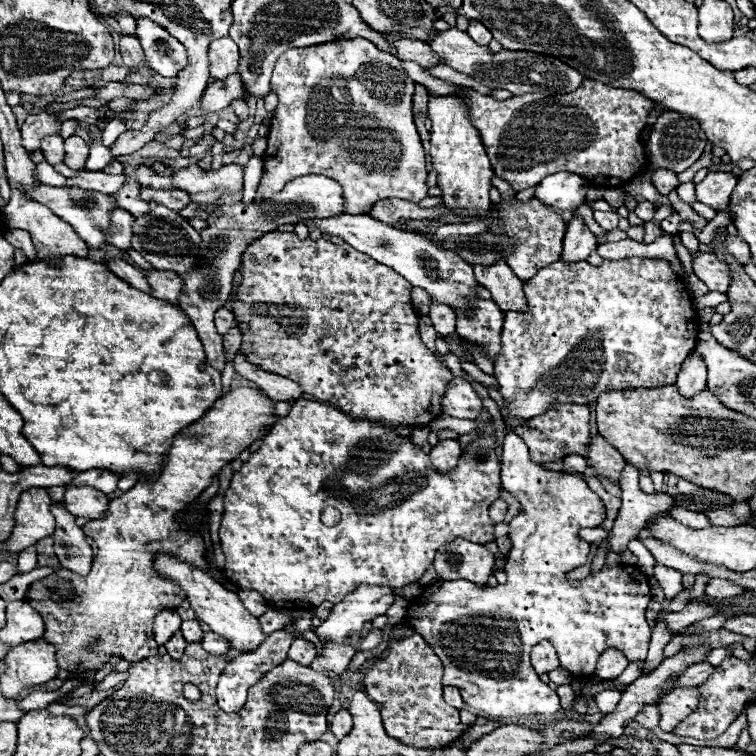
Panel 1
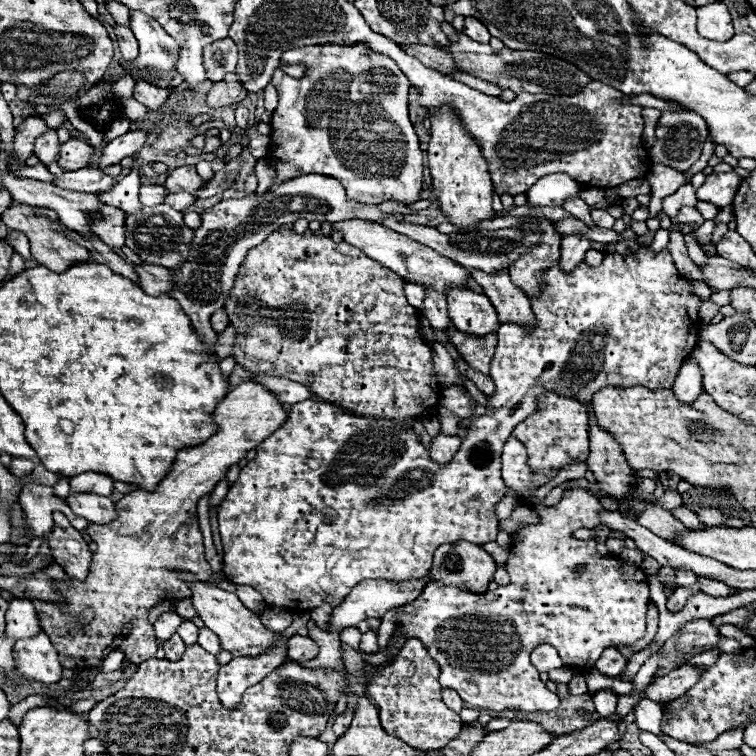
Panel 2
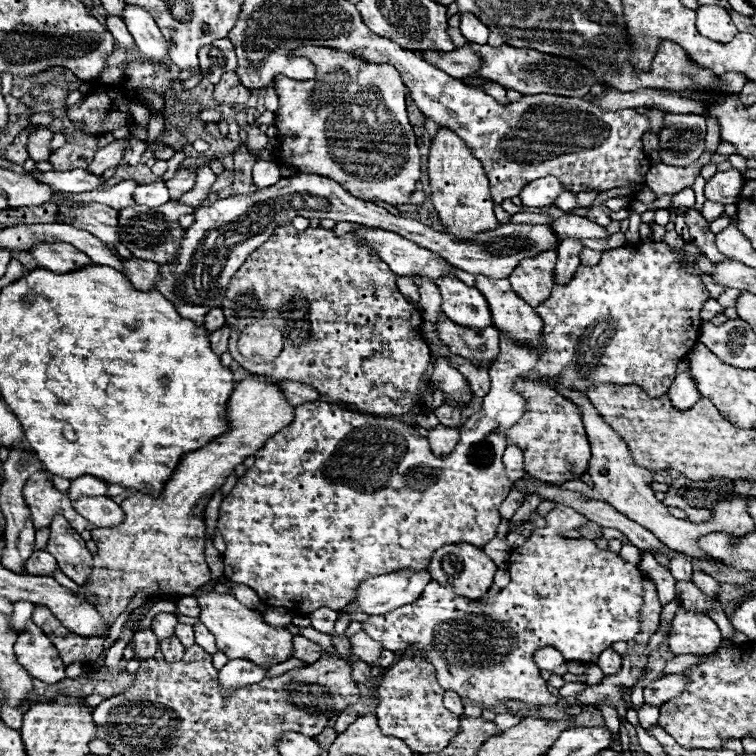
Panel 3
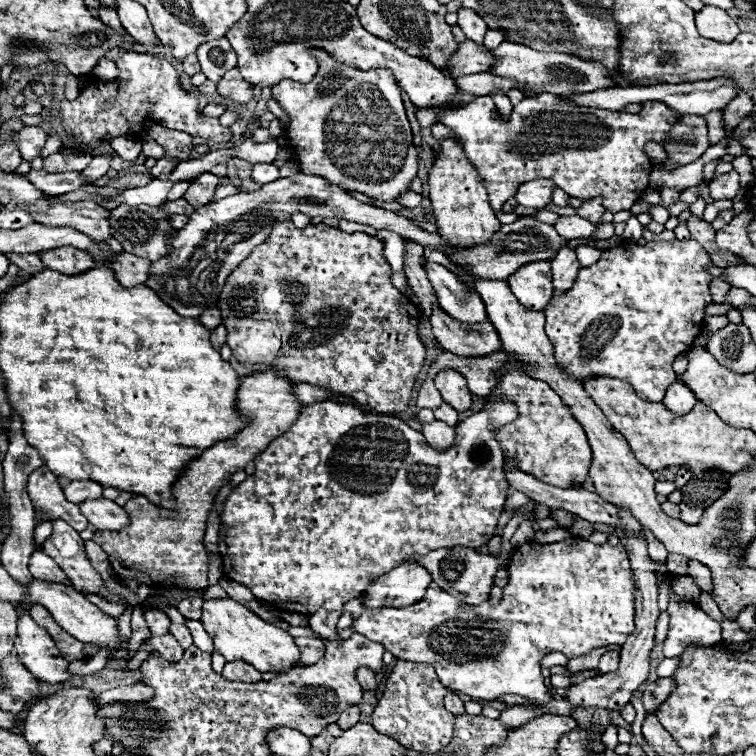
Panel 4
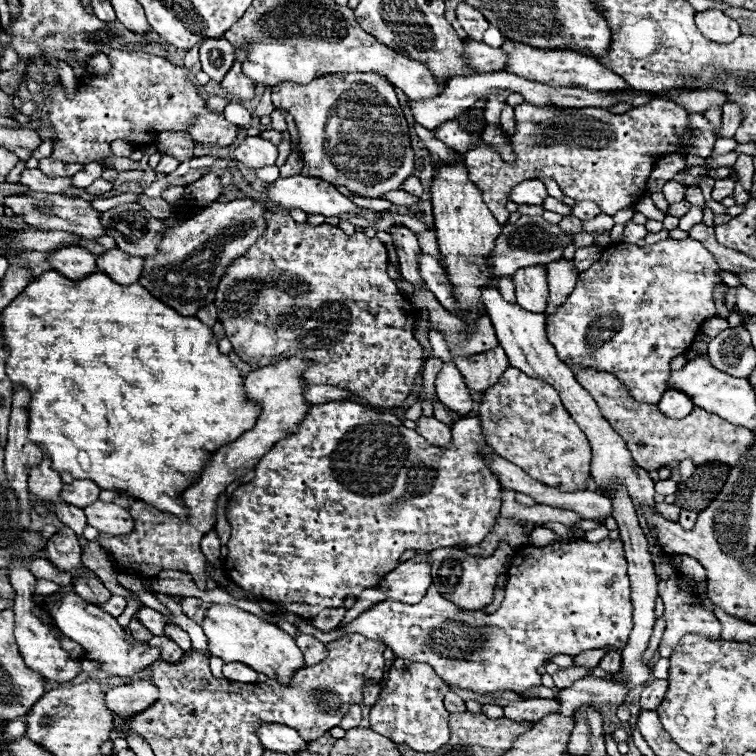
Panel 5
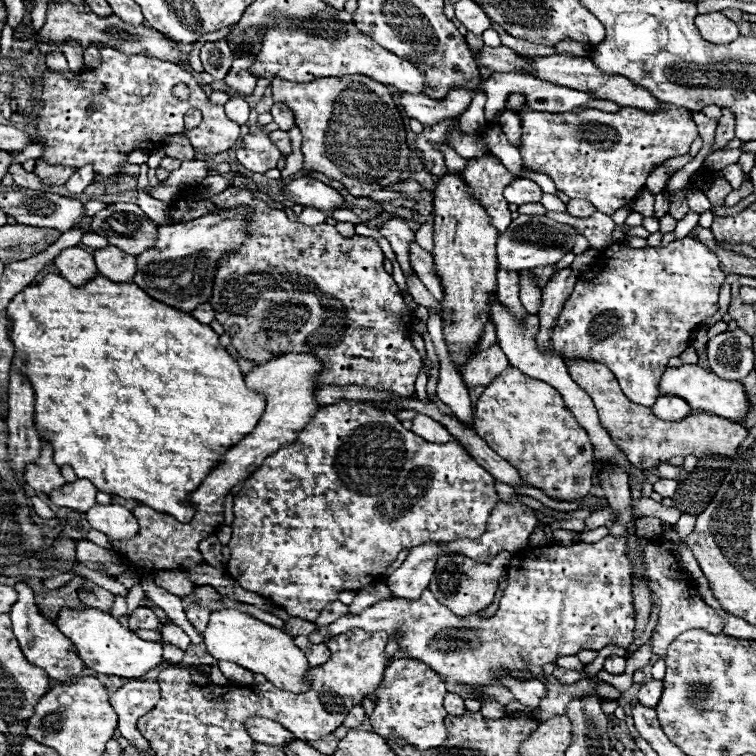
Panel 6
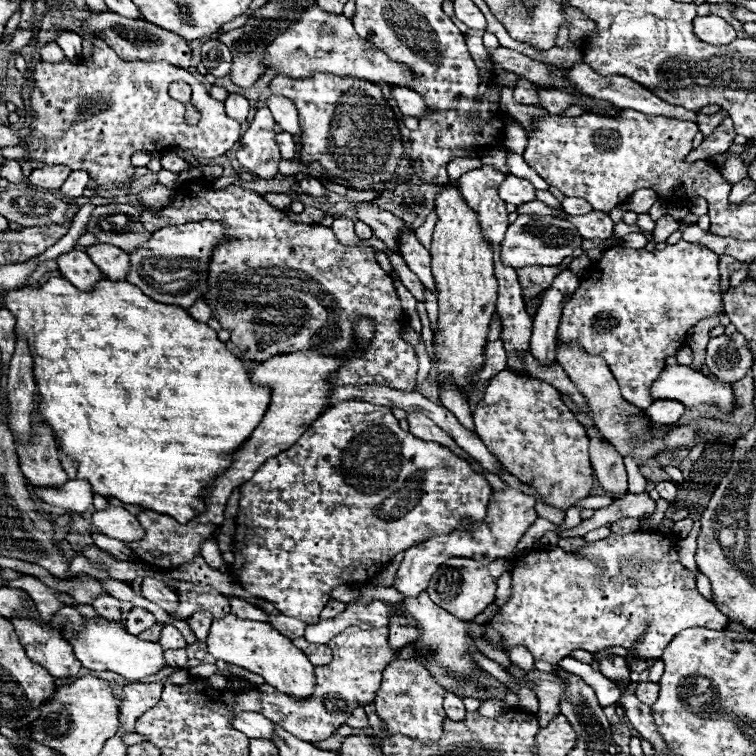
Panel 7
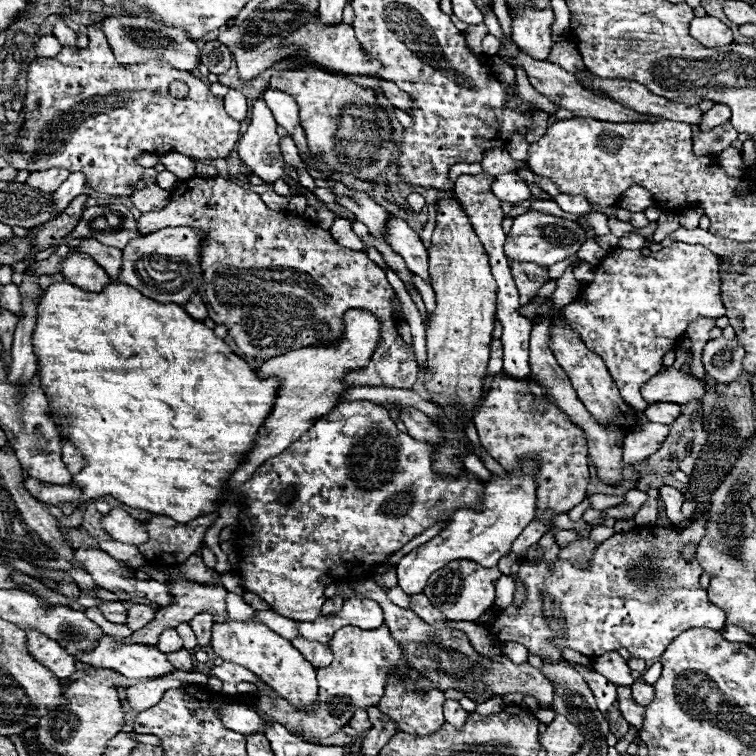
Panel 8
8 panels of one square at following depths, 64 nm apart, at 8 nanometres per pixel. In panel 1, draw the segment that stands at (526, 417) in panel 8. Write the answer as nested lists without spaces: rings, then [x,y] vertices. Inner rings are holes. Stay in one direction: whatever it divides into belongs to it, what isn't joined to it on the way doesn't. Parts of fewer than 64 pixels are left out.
[[[552,404],[548,412],[530,418],[524,426],[514,428],[530,448],[530,458],[536,464],[548,464],[562,460],[570,454],[586,456],[588,436],[590,436],[590,410],[584,404]]]

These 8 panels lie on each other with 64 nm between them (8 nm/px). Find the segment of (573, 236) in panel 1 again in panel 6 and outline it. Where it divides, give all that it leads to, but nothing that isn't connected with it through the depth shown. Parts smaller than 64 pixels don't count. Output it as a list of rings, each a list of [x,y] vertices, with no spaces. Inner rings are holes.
[[[564,268],[564,270],[558,270],[552,276],[552,280],[542,288],[542,306],[540,306],[540,312],[536,314],[540,320],[538,336],[536,336],[538,348],[554,352],[550,344],[550,330],[554,330],[558,312],[562,310],[564,302],[570,298],[570,292],[574,290],[576,282],[578,282],[578,276],[570,268]]]

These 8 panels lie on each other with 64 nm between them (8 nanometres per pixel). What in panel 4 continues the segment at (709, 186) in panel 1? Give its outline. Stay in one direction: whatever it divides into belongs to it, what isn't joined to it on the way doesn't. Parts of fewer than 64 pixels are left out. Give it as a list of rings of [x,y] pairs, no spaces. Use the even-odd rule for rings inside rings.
[[[732,170],[728,174],[723,174],[713,178],[709,182],[710,196],[714,200],[724,200],[724,198],[734,198],[740,192],[738,184],[738,172]]]

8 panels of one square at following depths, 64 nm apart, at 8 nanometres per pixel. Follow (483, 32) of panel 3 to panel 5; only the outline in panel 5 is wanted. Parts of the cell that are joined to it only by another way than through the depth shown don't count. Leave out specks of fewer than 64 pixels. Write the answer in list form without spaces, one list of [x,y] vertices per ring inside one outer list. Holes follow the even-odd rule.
[[[460,2],[460,4],[458,4],[456,16],[458,16],[458,22],[462,24],[462,28],[468,32],[468,36],[470,36],[472,40],[478,40],[478,42],[482,40],[484,30],[490,26],[488,20],[486,20],[474,6],[470,6],[470,4],[466,4],[466,2]]]

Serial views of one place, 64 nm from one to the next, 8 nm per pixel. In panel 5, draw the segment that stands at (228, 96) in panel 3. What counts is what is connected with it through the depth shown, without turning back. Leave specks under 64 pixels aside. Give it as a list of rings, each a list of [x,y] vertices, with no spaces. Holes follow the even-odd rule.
[[[238,58],[234,62],[234,68],[230,68],[230,72],[224,76],[224,80],[220,84],[228,94],[234,94],[242,102],[254,98],[254,80],[244,76],[242,62]]]

